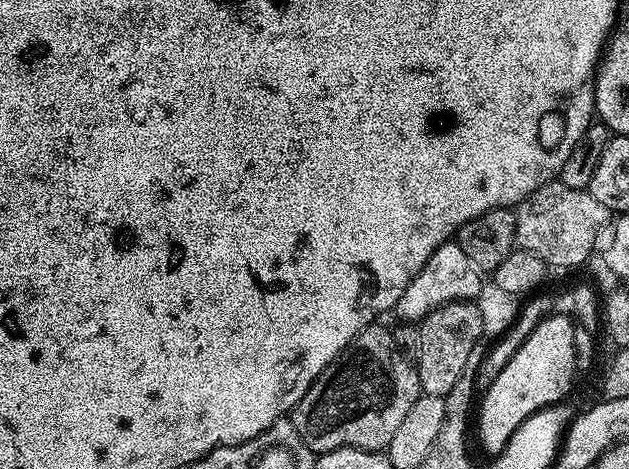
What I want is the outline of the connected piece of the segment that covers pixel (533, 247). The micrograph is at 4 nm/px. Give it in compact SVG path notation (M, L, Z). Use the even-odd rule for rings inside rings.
M560 180L543 184L515 207L515 236L517 246L541 257L549 268L581 266L593 254L593 234L608 227L611 211L603 208L588 190L567 188Z

